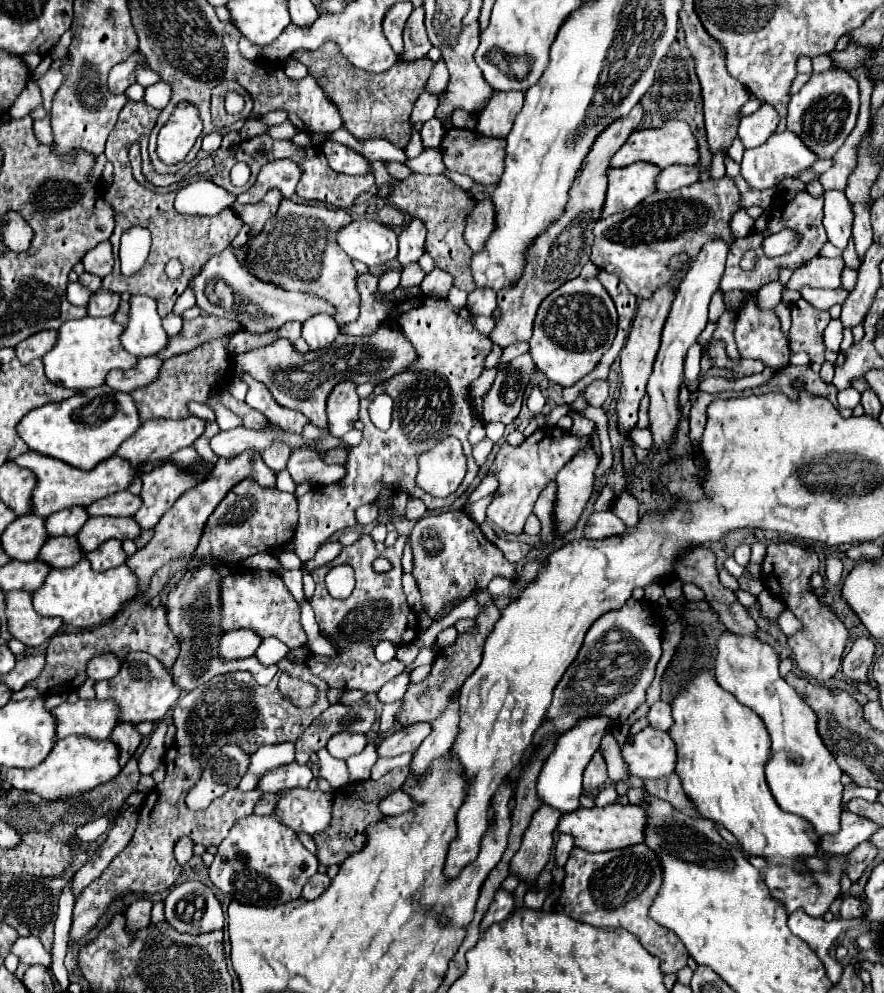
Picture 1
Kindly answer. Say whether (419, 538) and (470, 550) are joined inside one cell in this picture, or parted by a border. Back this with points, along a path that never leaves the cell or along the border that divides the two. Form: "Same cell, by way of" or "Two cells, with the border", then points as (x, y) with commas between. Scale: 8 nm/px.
Same cell, by way of (419, 528), (459, 536)

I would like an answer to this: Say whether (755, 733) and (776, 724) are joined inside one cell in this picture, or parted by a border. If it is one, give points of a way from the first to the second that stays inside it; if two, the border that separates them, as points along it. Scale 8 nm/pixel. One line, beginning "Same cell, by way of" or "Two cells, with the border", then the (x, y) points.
Two cells, with the border (723, 690), (738, 697), (738, 701), (757, 714), (765, 725), (770, 738), (770, 758), (765, 764), (764, 769), (765, 778), (769, 786)

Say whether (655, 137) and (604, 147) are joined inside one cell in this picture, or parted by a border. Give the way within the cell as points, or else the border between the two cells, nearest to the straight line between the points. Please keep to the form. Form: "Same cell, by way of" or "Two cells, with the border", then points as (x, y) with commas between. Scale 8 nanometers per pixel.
Two cells, with the border (610, 167), (609, 162), (611, 158), (625, 144), (627, 138), (639, 128)

